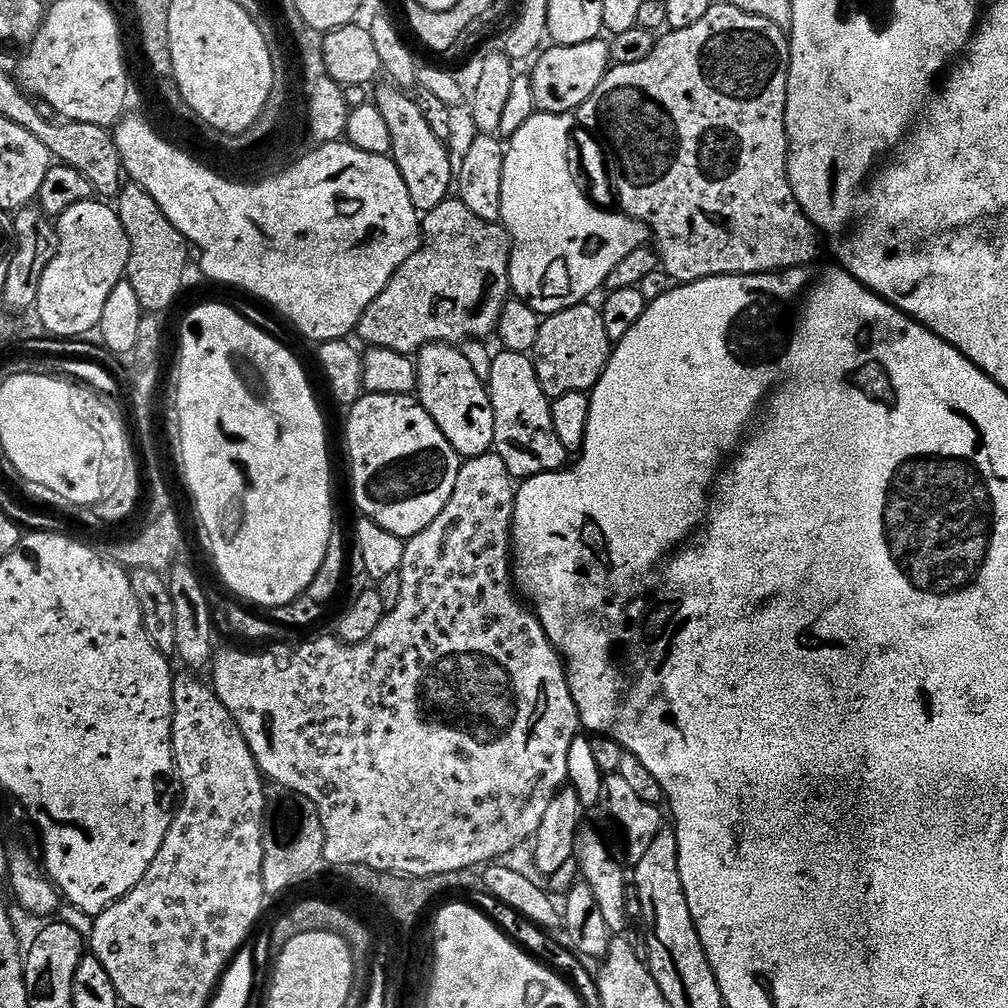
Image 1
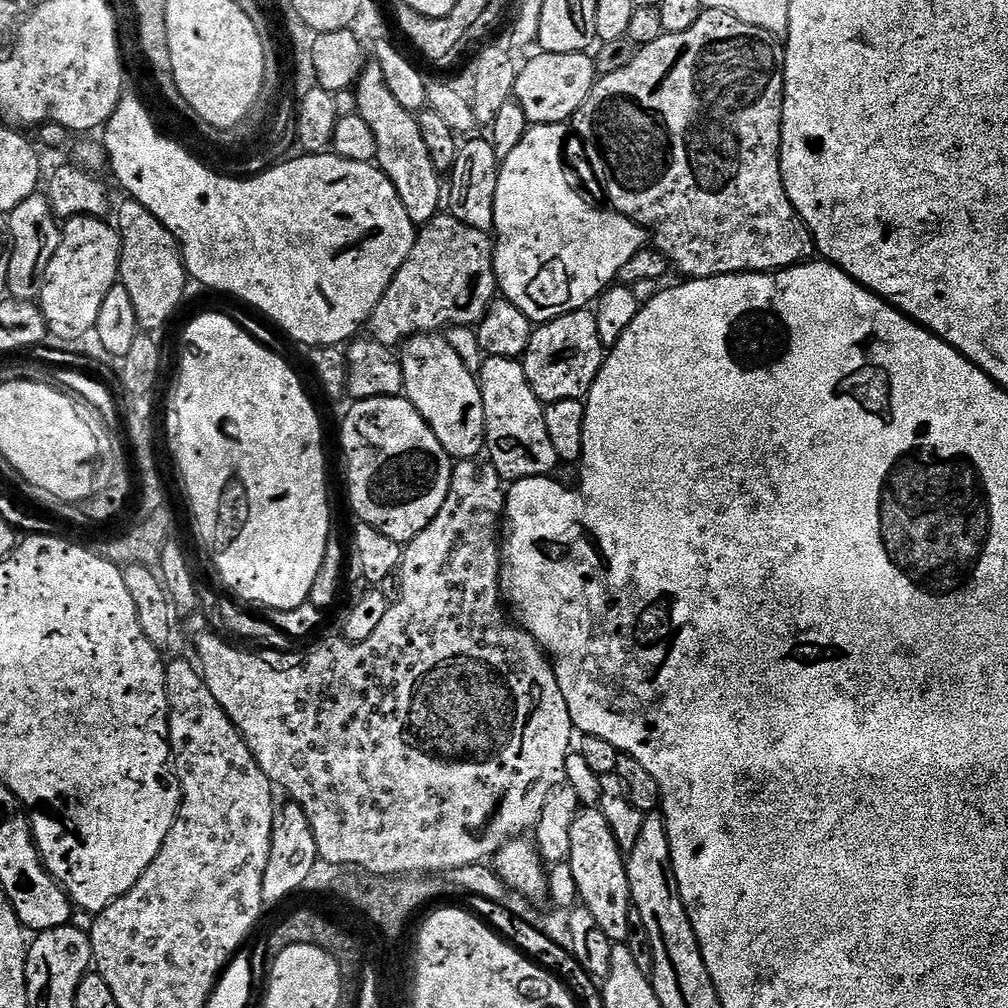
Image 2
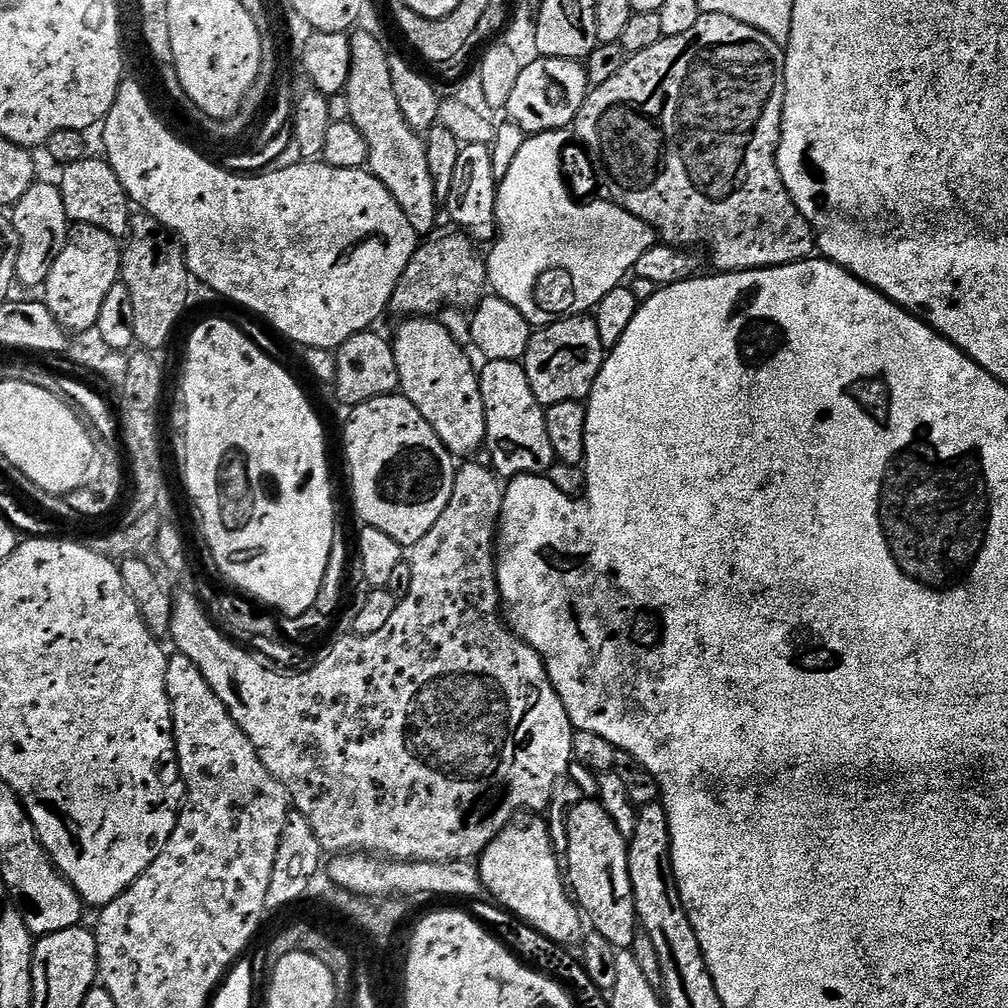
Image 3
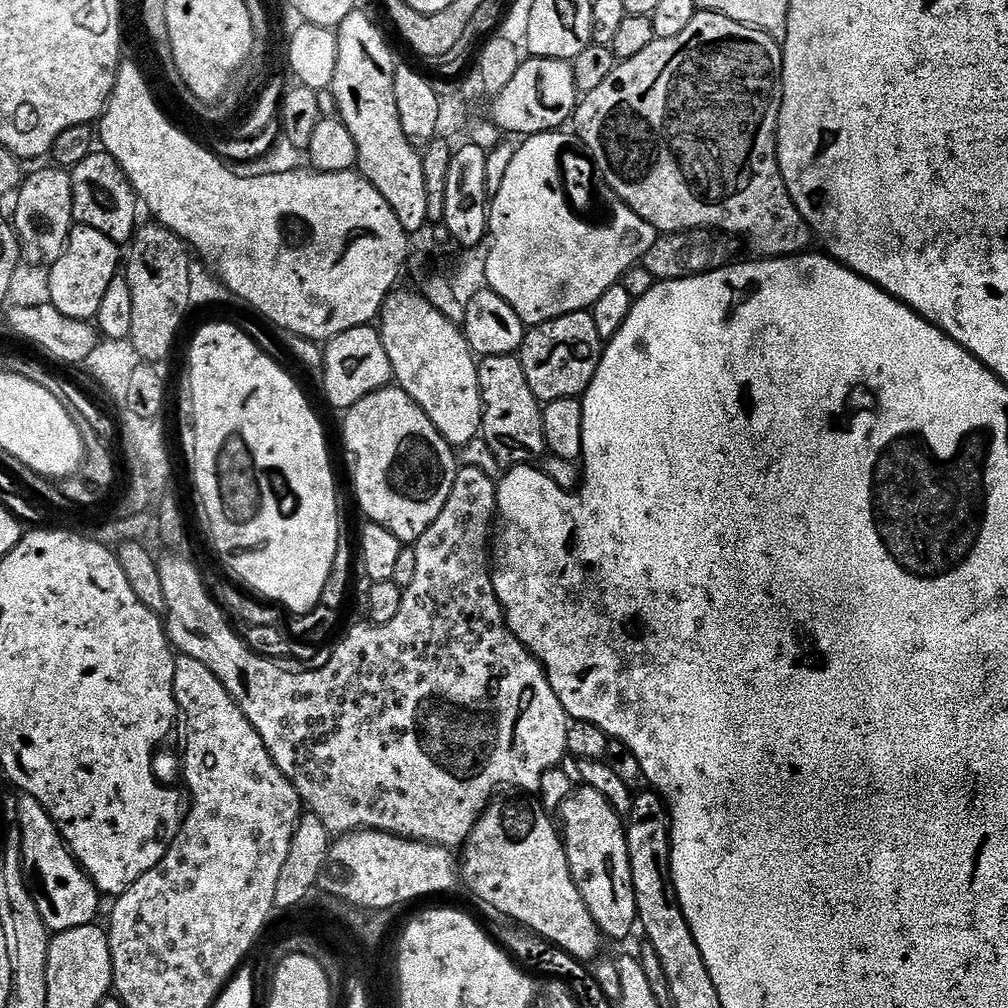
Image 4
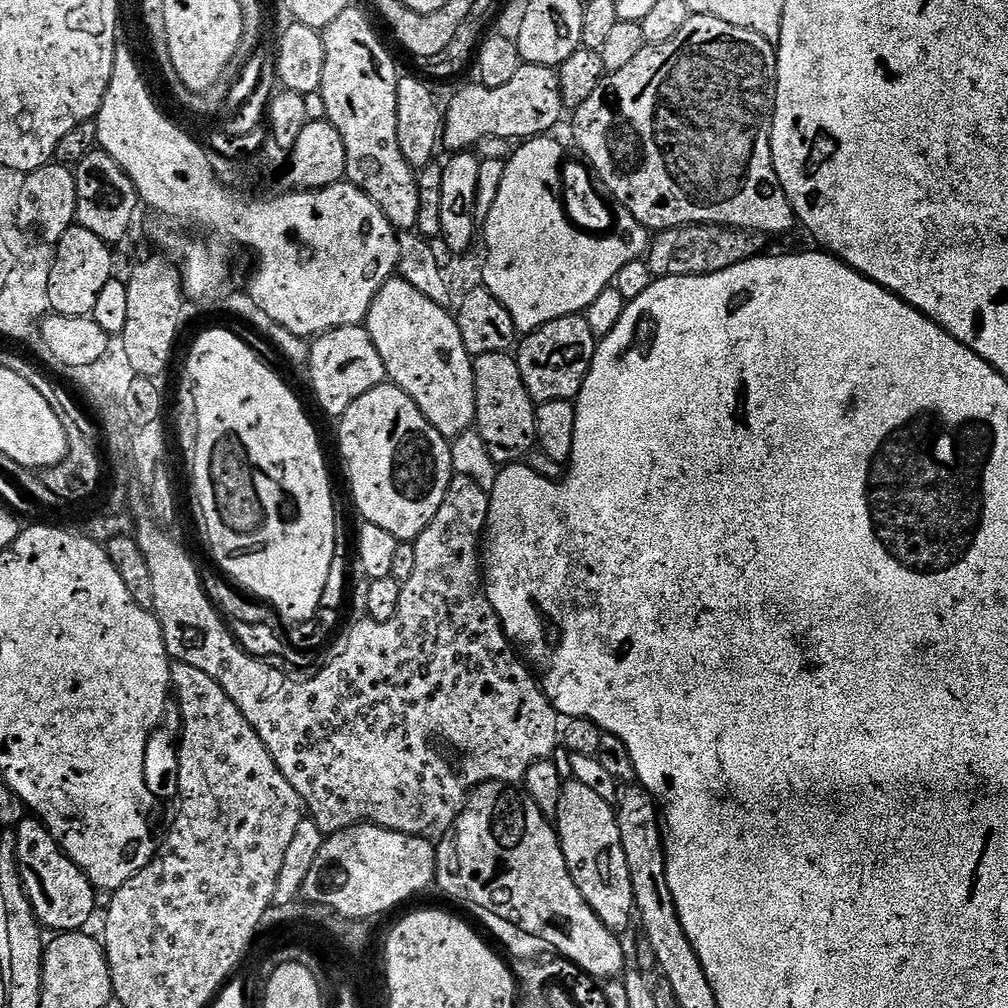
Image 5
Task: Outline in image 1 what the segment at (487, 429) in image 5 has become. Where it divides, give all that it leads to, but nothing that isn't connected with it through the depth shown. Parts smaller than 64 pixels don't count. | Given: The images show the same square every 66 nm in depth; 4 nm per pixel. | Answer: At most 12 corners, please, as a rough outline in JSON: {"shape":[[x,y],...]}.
{"shape":[[533,357],[492,358],[494,452],[523,482],[566,453]]}

